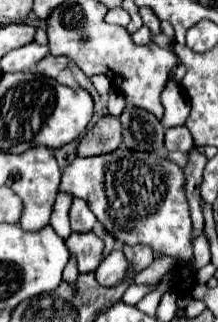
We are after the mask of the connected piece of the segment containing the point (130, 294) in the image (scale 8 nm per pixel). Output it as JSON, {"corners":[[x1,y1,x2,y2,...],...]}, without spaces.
{"corners":[[132,283,132,285,126,289,122,301,124,301,124,303,130,303,130,305,136,305,144,295,148,295,148,293,154,291,154,289,156,289,156,285,136,285,136,283]]}

